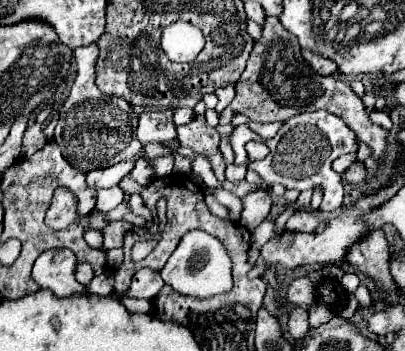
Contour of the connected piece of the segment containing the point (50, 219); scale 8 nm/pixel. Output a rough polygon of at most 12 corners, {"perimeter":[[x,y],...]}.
{"perimeter":[[55,190],[45,224],[63,230],[77,218],[77,201]]}

